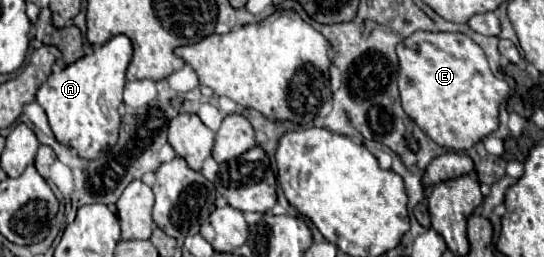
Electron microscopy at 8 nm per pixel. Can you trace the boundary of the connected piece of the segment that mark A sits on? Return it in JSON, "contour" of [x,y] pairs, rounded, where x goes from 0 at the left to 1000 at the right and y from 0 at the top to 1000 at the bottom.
{"contour":[[[211,136],[191,175],[173,179],[167,214],[96,280],[68,354],[68,401],[83,424],[105,549],[134,572],[153,619],[171,619],[215,556],[222,486],[219,416],[226,401],[230,276],[241,222],[241,152],[233,136]]]}

